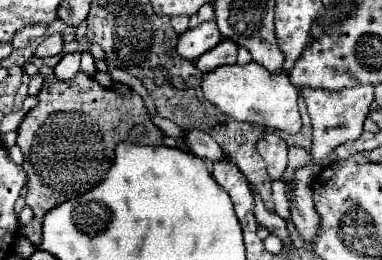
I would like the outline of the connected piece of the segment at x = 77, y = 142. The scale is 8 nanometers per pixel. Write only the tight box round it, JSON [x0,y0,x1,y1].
[16,72,164,244]

